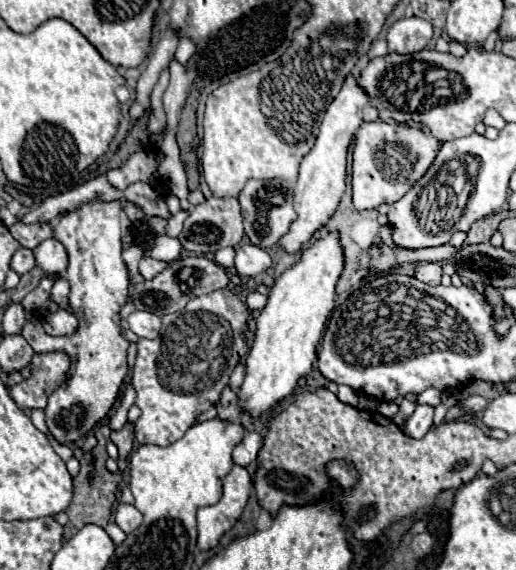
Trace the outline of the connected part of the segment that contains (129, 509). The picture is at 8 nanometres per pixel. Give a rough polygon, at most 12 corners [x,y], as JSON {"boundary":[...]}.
{"boundary":[[120,504],[116,524],[132,534],[142,524],[142,514],[130,504]]}

